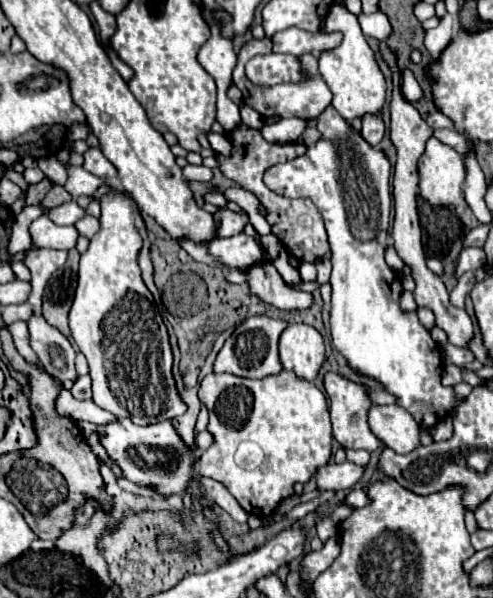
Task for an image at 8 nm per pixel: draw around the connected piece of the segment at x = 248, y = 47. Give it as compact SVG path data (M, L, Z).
M269 38L263 40L251 40L247 42L241 52L239 52L239 60L237 60L237 68L233 70L233 84L243 92L243 102L251 108L255 108L263 118L269 116L281 116L281 118L317 118L329 104L331 104L331 90L325 84L325 80L321 78L319 70L317 70L317 56L313 54L301 54L299 60L303 60L303 74L307 74L307 80L297 82L297 84L279 84L279 86L255 86L247 80L245 76L245 64L247 60L251 60L257 54L271 54L273 52L273 42Z

